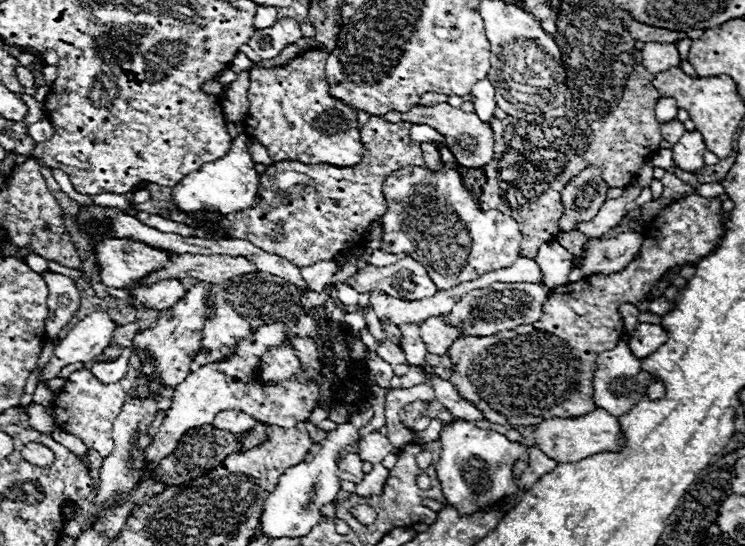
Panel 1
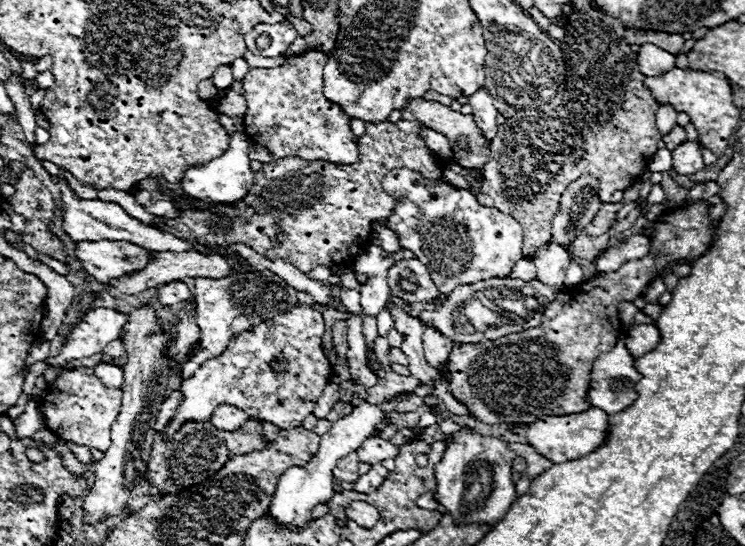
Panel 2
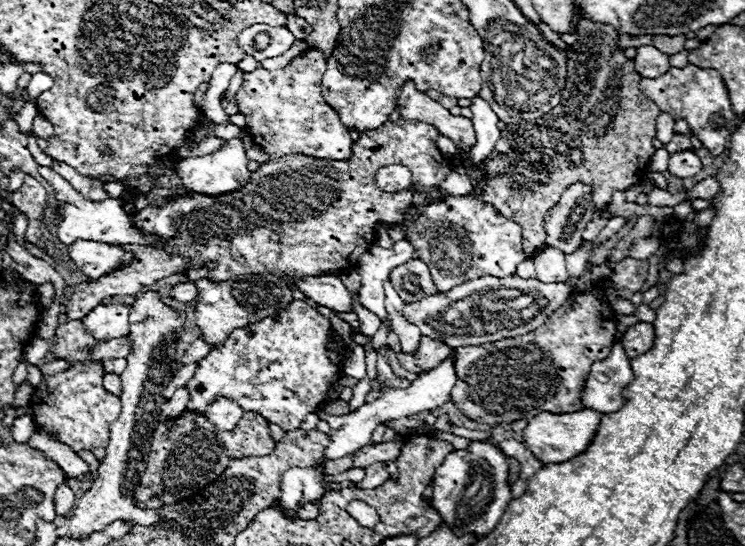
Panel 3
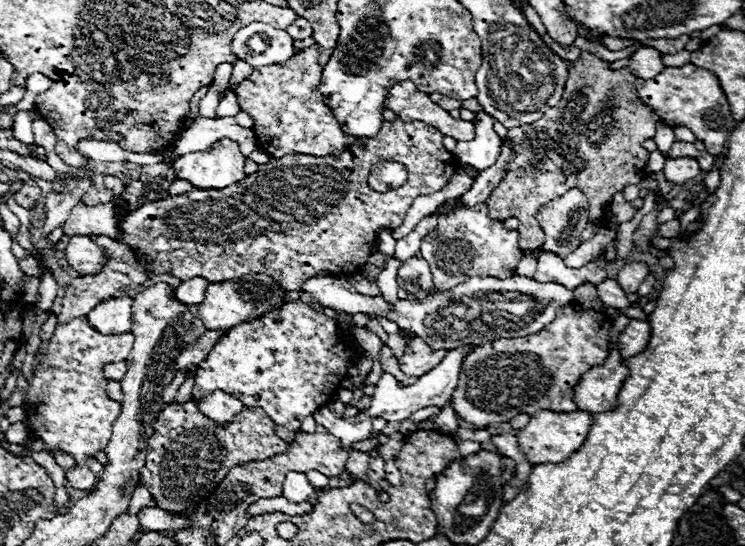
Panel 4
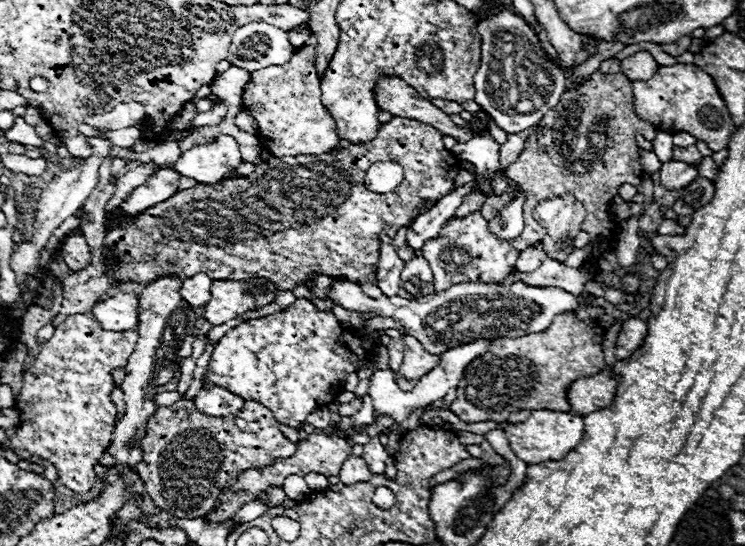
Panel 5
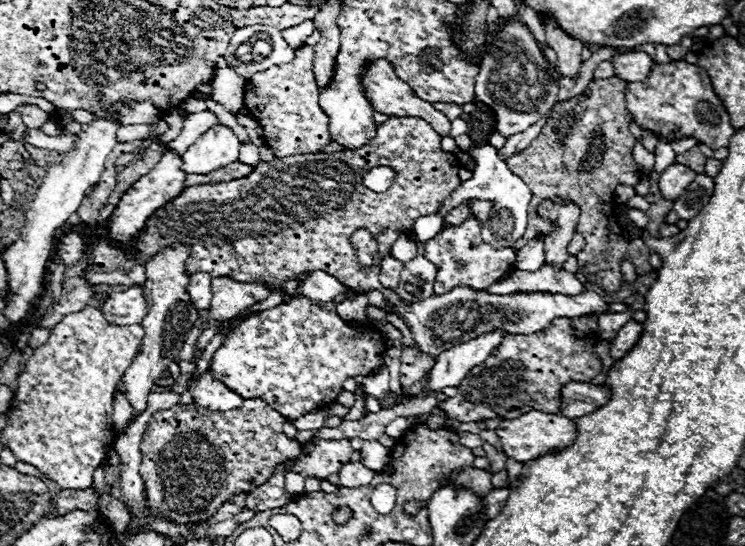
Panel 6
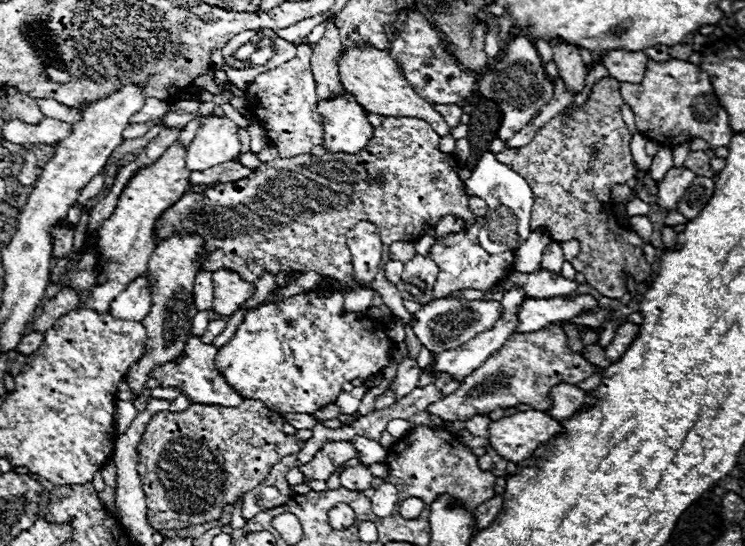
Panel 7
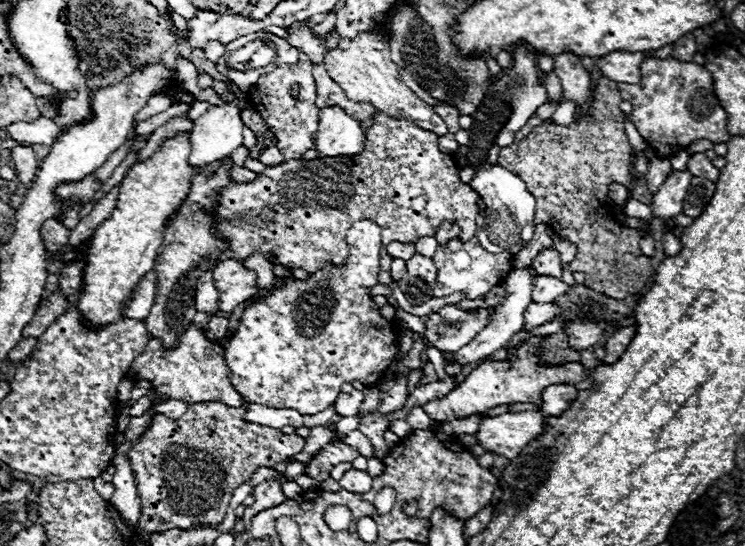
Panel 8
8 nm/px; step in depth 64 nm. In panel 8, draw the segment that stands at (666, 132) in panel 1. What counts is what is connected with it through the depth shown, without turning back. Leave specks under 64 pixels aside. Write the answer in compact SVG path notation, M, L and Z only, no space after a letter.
M694 154L690 156L688 160L688 172L692 176L704 176L704 178L710 178L712 182L718 182L720 178L720 170L712 166L710 158L706 158L704 154Z

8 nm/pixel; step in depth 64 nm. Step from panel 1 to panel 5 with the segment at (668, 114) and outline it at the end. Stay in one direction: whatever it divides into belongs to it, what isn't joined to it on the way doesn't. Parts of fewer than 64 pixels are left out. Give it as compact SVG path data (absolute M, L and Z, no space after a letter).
M660 130L656 132L656 140L652 142L654 144L654 154L660 158L662 164L670 162L672 160L672 150L674 150L674 144L672 144L672 136L670 134L660 134Z

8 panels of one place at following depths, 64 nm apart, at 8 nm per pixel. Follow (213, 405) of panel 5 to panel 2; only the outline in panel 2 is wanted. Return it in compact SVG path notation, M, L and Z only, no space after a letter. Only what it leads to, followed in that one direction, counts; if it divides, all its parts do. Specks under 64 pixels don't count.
M222 404L222 406L216 406L216 410L212 412L210 416L210 422L218 428L218 430L238 430L244 422L248 420L248 414L244 414L242 410L238 410L236 406L228 406L228 404Z

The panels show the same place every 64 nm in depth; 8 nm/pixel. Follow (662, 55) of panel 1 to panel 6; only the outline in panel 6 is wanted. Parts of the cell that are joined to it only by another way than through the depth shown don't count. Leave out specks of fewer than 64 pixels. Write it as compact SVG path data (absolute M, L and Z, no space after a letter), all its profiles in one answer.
M616 52L612 56L614 74L624 82L642 82L650 74L652 58L646 52Z

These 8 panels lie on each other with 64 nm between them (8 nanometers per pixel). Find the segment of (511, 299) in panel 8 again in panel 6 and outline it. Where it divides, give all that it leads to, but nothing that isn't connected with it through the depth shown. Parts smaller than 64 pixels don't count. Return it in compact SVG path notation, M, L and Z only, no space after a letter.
M494 330L490 334L480 334L474 342L464 342L462 346L454 346L454 350L442 352L428 374L430 382L426 390L438 394L446 386L458 386L474 366L482 364L492 350L502 344L502 340L504 332Z

